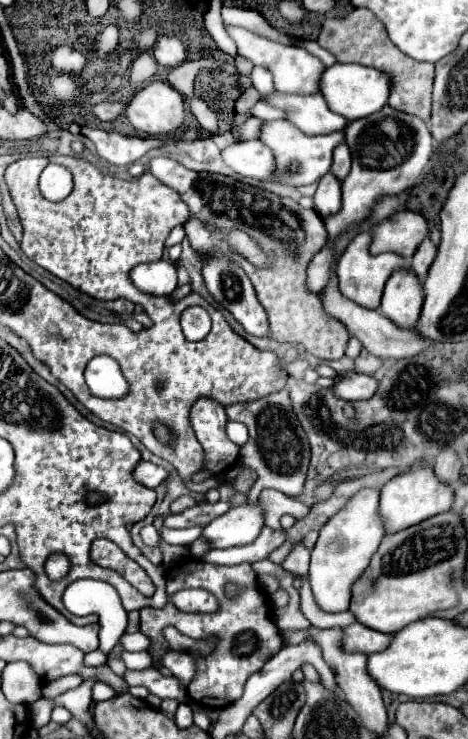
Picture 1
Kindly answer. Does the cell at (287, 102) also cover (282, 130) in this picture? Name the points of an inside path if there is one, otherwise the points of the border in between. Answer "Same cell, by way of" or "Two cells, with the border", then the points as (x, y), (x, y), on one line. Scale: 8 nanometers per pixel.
Two cells, with the border (287, 119), (289, 122), (292, 122), (295, 126), (298, 126), (303, 132), (306, 132), (310, 135), (332, 134), (333, 132), (344, 130)

